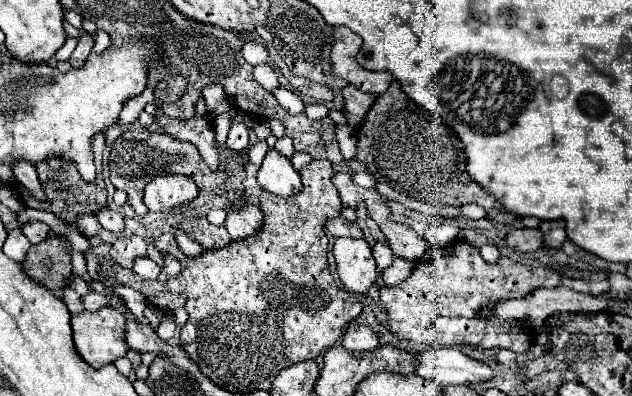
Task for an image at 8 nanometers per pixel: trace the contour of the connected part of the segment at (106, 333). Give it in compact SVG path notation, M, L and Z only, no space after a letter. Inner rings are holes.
M99 308L97 312L79 312L71 316L71 328L73 328L73 340L79 356L91 366L91 368L101 368L107 364L113 364L117 358L125 356L127 344L123 340L125 332L125 318L121 312L115 312L113 308Z

